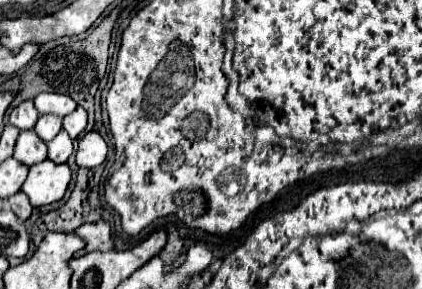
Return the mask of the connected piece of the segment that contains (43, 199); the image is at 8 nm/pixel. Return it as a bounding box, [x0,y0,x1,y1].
[22,160,70,206]

